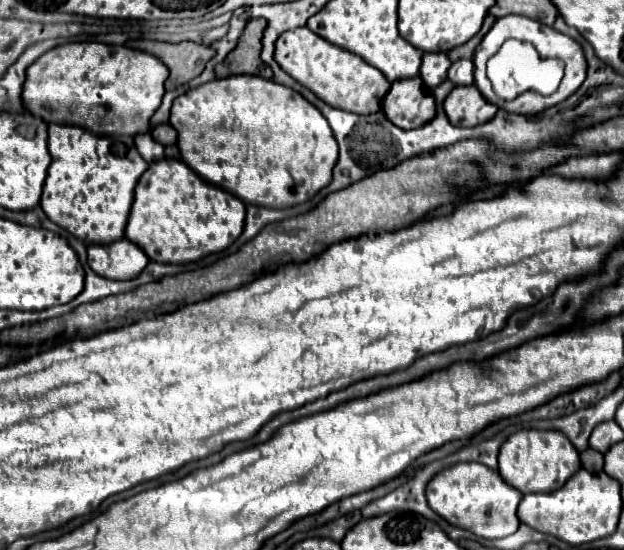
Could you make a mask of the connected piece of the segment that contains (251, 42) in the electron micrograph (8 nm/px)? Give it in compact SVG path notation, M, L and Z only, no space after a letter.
M251 19L245 25L235 49L225 59L225 65L231 73L251 73L251 75L261 75L271 79L269 67L259 59L261 35L265 25L267 25L265 19Z

